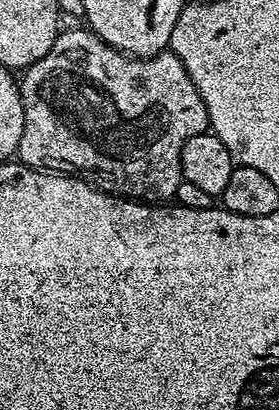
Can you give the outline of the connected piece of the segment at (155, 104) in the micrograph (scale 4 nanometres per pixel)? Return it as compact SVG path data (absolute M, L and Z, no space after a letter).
M82 28L82 30L69 30L58 33L57 39L53 41L53 47L38 62L24 71L19 82L21 92L21 103L23 104L23 136L17 145L16 157L26 166L34 168L44 168L49 172L80 172L85 174L106 174L109 178L122 178L125 182L130 182L133 186L141 189L140 197L145 200L169 200L175 194L175 181L169 174L157 174L164 166L176 167L179 162L181 146L188 138L196 134L204 134L210 129L209 113L205 107L203 96L195 88L187 68L182 64L181 59L176 58L172 52L162 52L152 56L140 56L141 58L128 58L128 53L120 49L111 47L101 38L97 37L92 30Z

